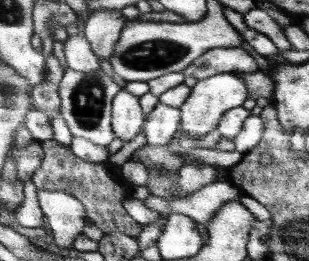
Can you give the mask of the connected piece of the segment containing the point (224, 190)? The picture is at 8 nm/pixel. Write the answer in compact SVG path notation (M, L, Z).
M218 180L213 184L205 185L197 192L171 201L161 199L157 195L149 194L143 204L159 213L164 218L171 213L188 216L191 220L207 226L213 215L231 201L239 201L242 192L231 184L229 180Z

